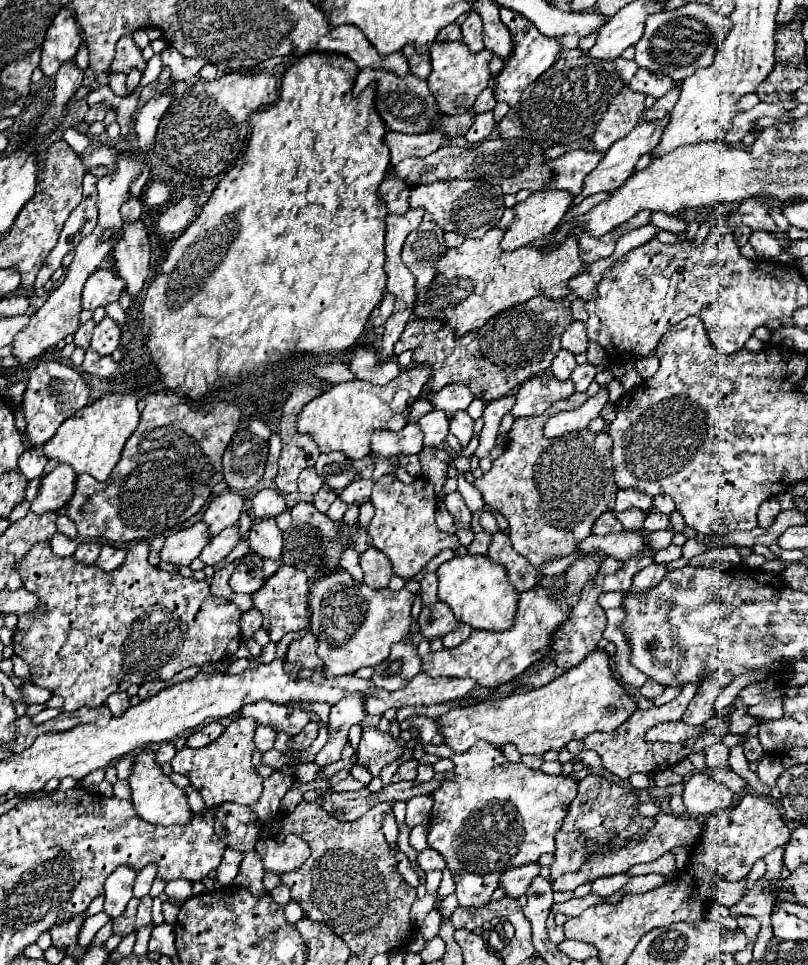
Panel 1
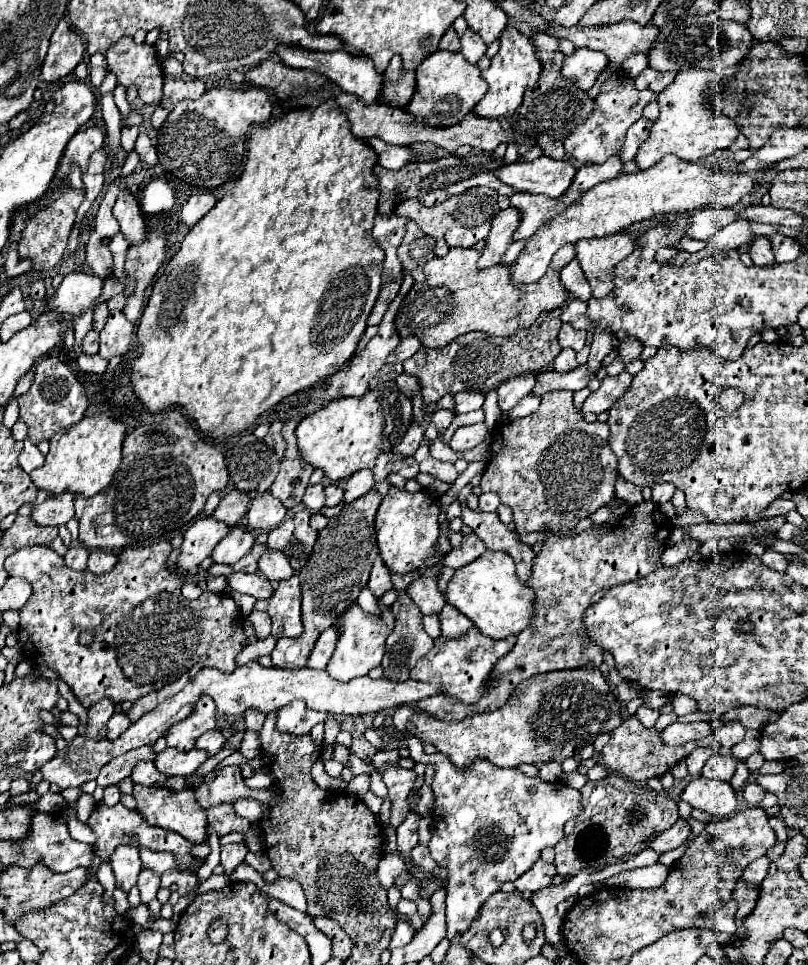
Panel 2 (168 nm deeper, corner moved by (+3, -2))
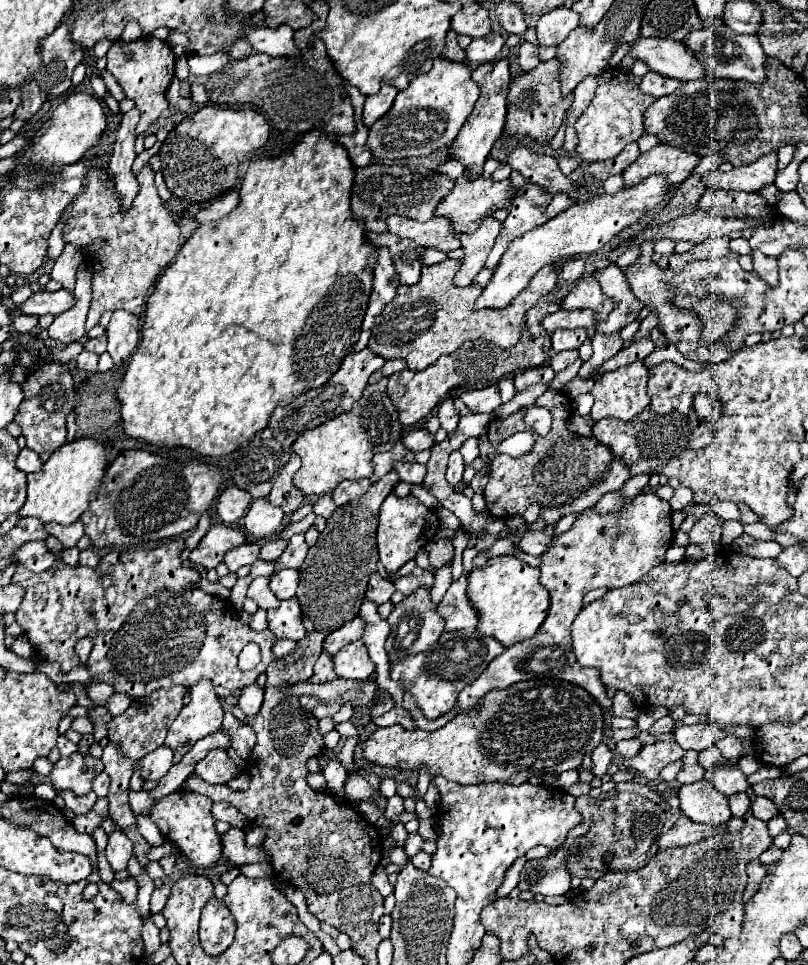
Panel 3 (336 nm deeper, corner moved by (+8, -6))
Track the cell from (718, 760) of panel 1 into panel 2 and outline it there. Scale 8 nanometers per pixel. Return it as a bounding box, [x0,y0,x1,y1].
[703,754,737,782]

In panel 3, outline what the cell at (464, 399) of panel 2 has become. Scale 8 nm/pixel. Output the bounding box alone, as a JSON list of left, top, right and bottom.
[462,386,500,414]

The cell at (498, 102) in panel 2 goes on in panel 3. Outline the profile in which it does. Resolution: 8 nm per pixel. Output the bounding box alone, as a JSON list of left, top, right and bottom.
[448,58,512,178]

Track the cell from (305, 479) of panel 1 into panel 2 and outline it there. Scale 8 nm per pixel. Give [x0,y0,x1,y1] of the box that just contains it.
[303,484,325,512]

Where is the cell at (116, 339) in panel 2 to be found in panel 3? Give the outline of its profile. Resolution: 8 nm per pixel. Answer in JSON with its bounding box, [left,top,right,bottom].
[106,310,140,364]

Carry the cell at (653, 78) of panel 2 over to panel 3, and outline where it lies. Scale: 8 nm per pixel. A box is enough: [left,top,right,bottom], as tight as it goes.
[640,72,680,98]

